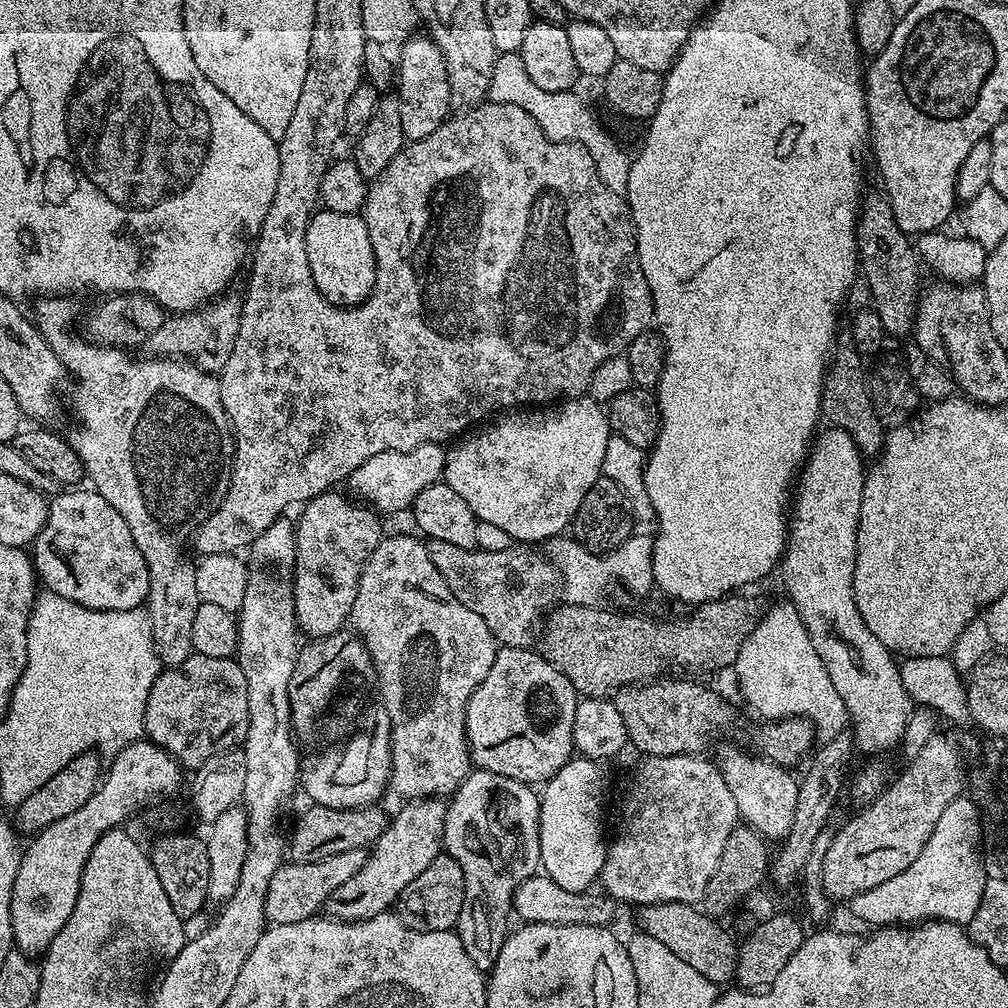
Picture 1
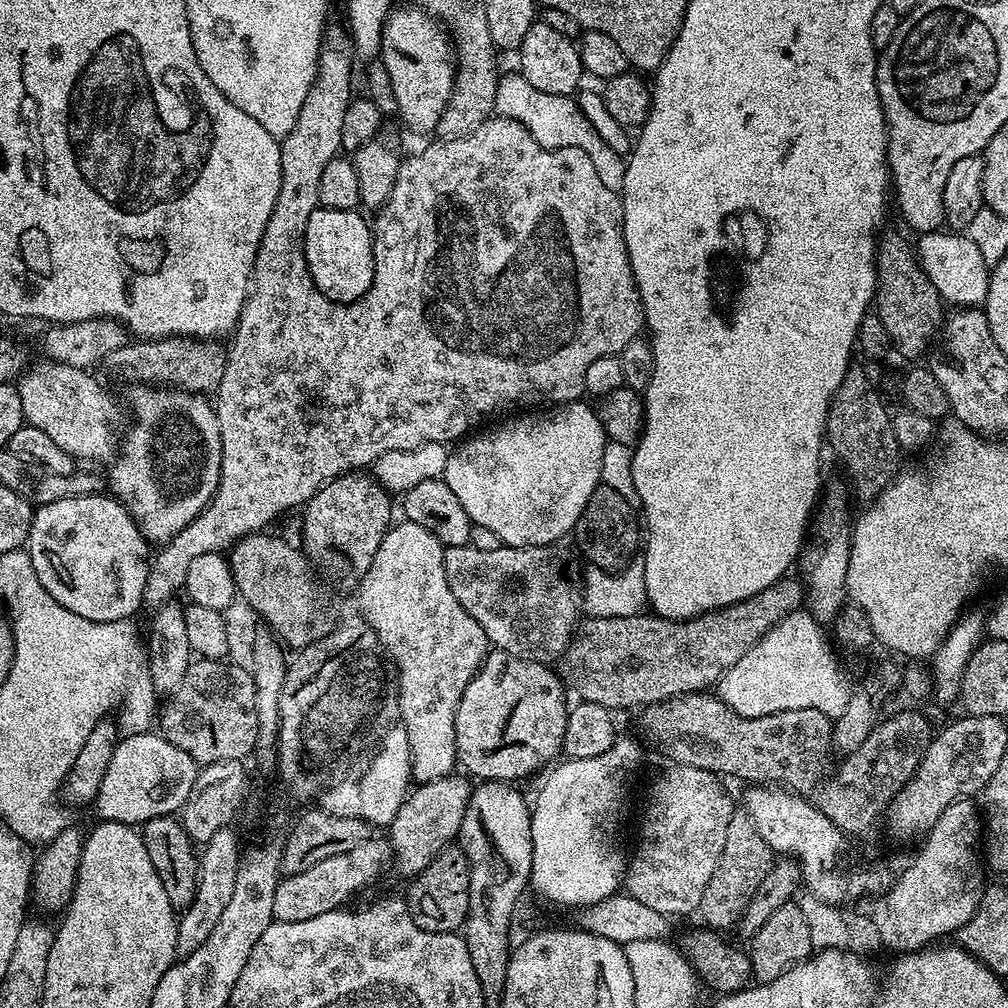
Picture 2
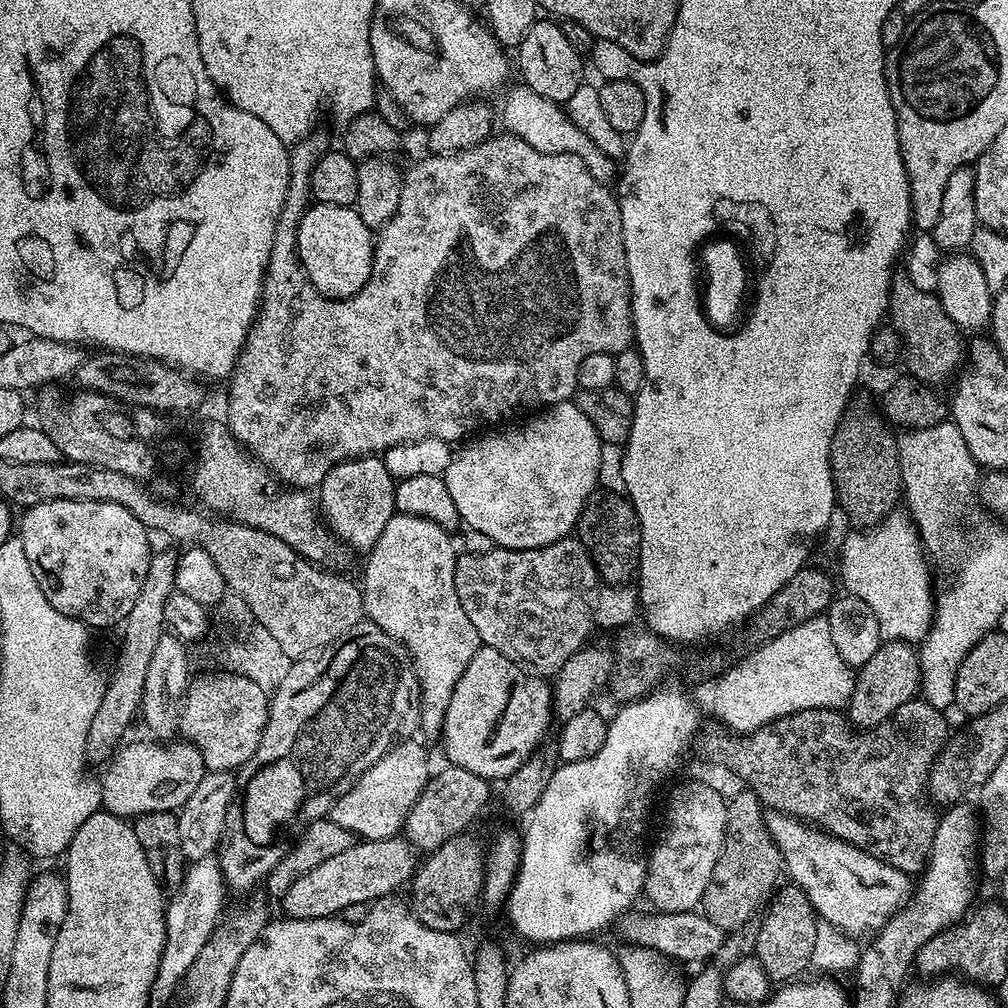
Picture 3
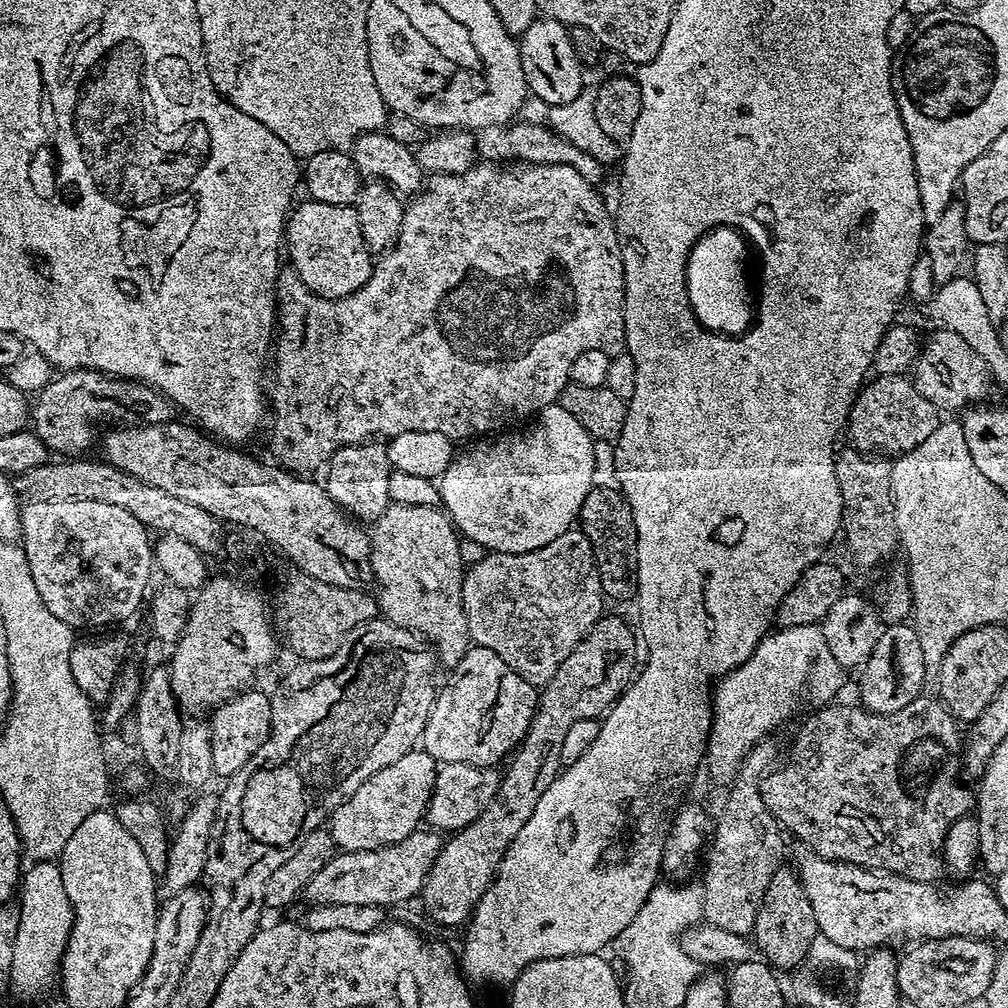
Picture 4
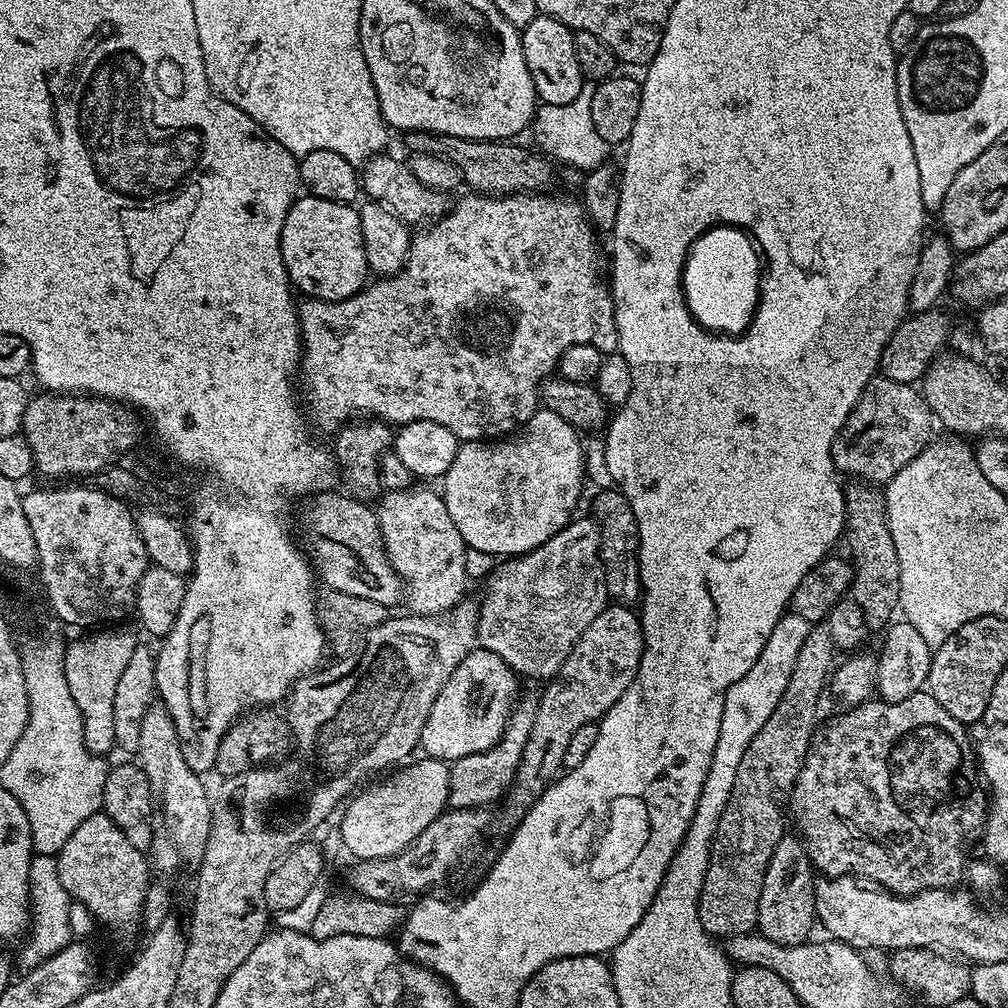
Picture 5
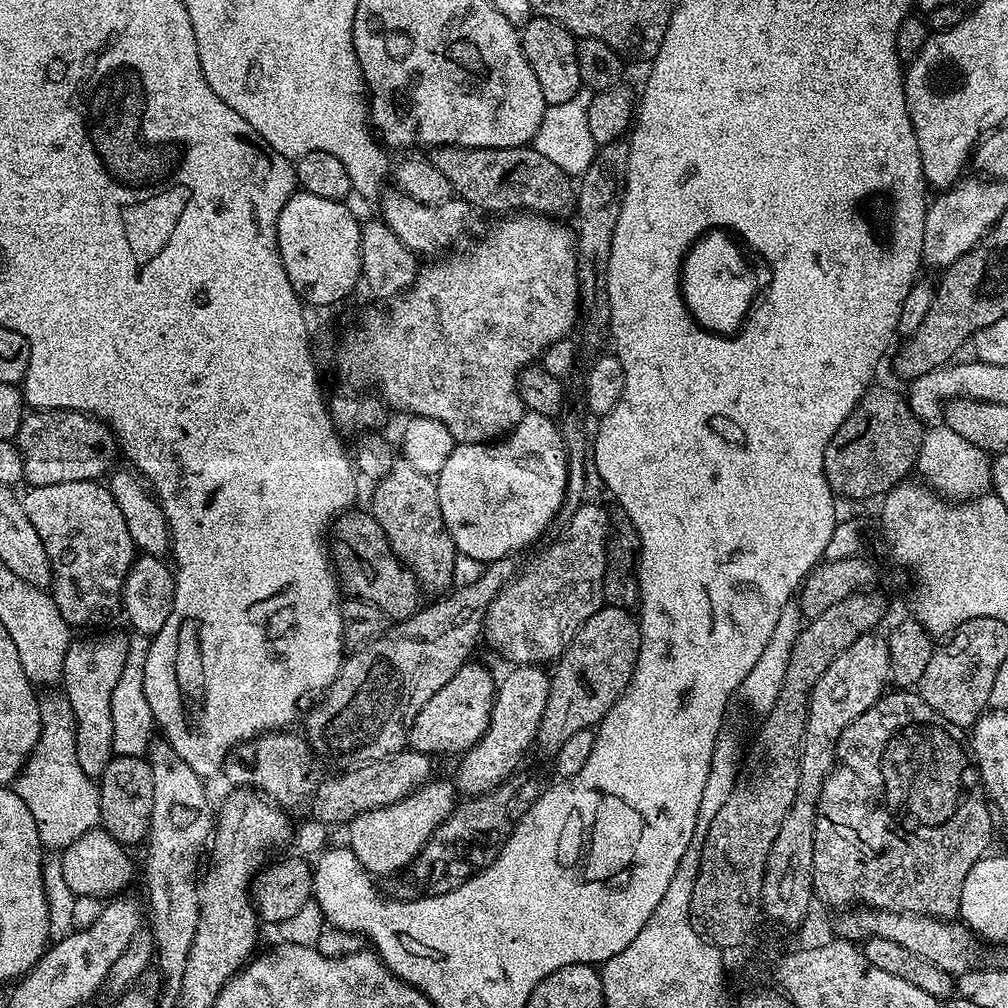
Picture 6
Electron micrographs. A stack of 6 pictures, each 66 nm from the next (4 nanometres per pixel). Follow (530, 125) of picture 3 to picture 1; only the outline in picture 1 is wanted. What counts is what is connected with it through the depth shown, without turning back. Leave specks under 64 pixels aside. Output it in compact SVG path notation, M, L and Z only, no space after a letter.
M514 52L497 55L496 69L492 79L491 99L498 104L522 106L534 122L546 134L546 138L558 142L574 142L586 146L586 150L597 167L598 178L602 179L610 190L620 195L625 195L629 186L629 170L631 157L627 156L622 145L596 121L594 113L588 109L588 104L579 96L579 91L551 92L542 90L526 74L526 66L522 66L522 58Z

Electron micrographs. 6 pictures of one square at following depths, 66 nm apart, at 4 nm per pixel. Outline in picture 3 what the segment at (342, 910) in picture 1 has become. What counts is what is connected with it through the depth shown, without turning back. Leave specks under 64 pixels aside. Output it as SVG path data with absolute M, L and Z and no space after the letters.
M444 766L440 773L433 775L418 802L410 810L402 829L403 835L412 847L424 854L435 852L442 842L467 833L476 820L476 815L488 804L489 781L483 780L465 768Z

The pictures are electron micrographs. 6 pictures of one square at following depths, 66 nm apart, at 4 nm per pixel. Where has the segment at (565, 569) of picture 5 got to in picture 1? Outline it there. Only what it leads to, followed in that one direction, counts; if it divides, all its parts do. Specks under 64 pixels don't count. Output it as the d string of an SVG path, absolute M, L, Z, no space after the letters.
M428 540L427 546L434 566L438 566L438 574L450 586L452 599L470 606L474 614L484 619L497 645L532 648L535 640L537 643L542 619L558 600L558 573L551 560L524 546L493 552L454 546L441 540Z

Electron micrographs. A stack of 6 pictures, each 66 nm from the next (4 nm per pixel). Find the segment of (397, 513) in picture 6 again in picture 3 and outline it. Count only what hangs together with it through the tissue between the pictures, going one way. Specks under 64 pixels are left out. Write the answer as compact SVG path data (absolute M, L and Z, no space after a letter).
M405 512L394 515L390 522L386 522L386 530L382 530L372 551L367 553L362 579L365 617L386 630L386 634L393 636L410 654L421 691L419 727L436 733L443 729L446 706L450 706L450 698L454 694L454 686L458 686L458 678L462 678L462 670L470 666L470 658L474 658L482 646L478 630L474 630L474 622L466 618L466 610L462 610L462 602L458 602L458 594L452 588L449 570L455 568L458 555L458 548L452 545L452 536L453 533L438 526L438 522Z

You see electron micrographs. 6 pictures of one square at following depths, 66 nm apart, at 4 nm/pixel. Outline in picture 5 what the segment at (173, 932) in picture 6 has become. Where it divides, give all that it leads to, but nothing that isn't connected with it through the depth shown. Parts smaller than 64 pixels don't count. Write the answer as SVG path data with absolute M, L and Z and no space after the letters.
M153 703L146 710L134 756L146 774L152 791L154 815L150 860L155 871L168 872L179 864L199 861L212 825L212 800L210 792L204 789L204 784L200 781L203 780L201 773L186 766L178 730L163 704Z

